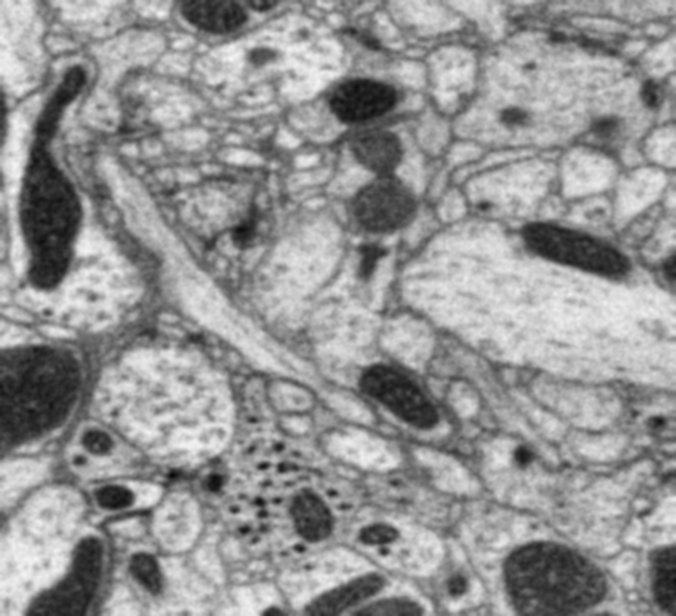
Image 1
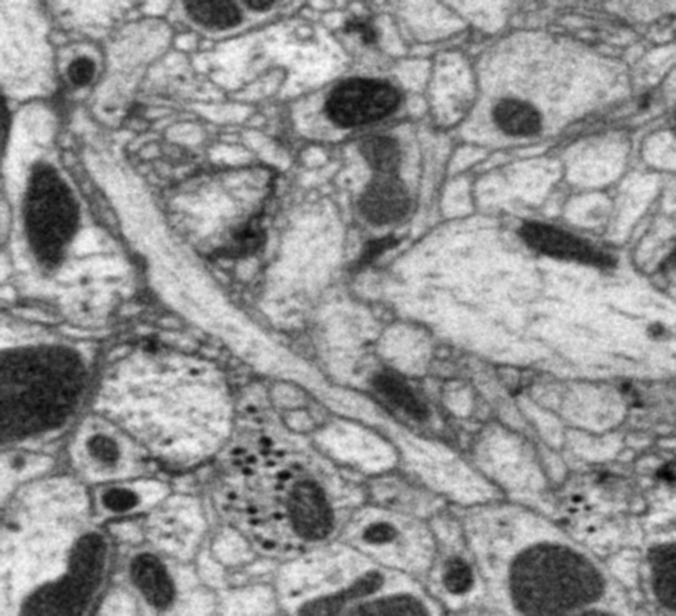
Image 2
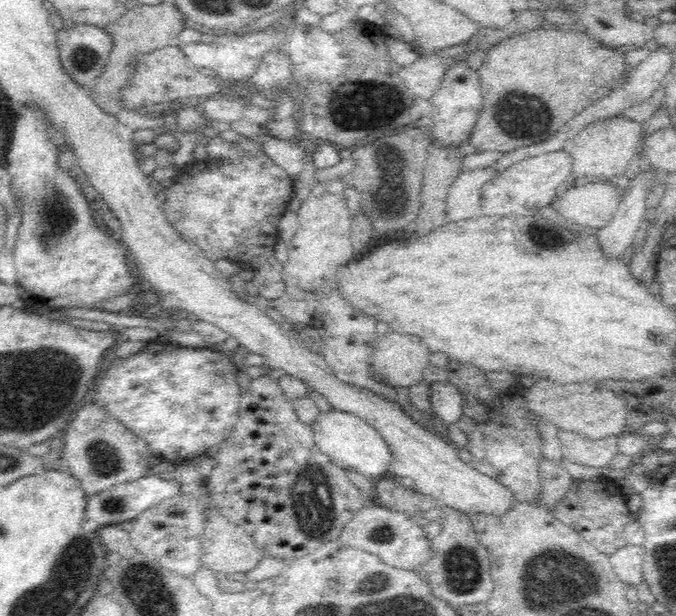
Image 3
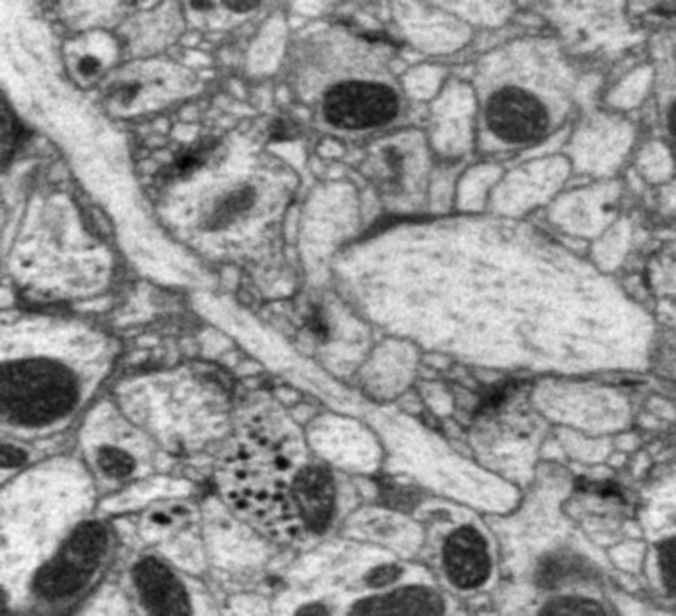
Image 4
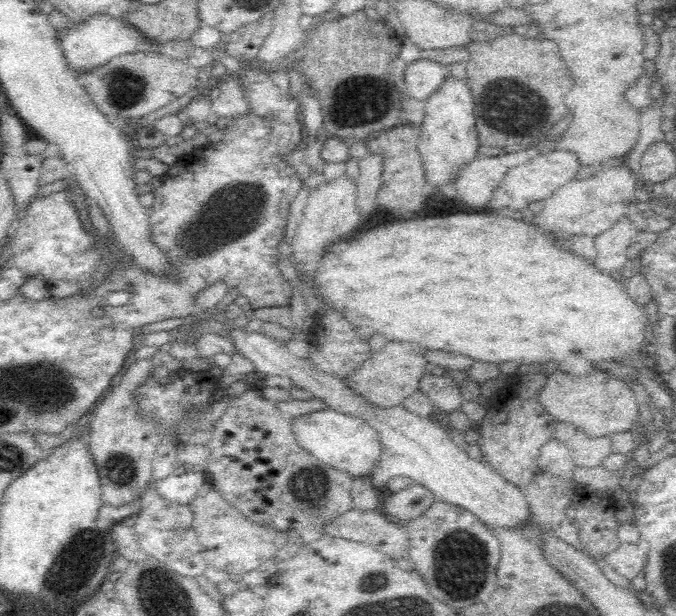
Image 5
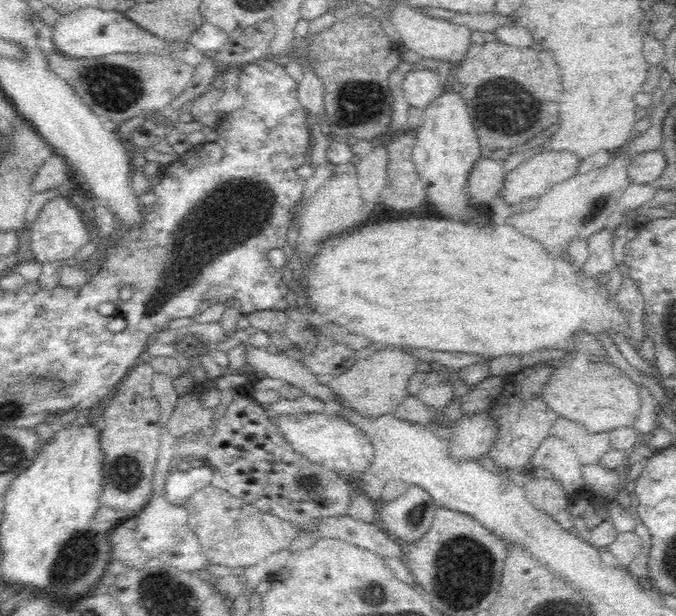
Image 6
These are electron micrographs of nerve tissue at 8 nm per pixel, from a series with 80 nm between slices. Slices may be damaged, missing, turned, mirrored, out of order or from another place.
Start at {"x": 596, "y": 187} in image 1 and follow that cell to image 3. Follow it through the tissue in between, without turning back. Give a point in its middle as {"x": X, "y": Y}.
{"x": 605, "y": 147}

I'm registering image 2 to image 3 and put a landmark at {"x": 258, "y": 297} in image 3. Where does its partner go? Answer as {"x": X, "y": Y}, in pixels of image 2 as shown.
{"x": 248, "y": 302}

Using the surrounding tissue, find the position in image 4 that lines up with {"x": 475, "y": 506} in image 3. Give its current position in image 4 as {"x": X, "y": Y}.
{"x": 476, "y": 500}

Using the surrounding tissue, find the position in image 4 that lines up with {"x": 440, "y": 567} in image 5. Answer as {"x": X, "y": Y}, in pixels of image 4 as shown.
{"x": 448, "y": 558}

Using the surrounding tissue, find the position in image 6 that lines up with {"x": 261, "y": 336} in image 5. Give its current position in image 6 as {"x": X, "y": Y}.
{"x": 254, "y": 339}

